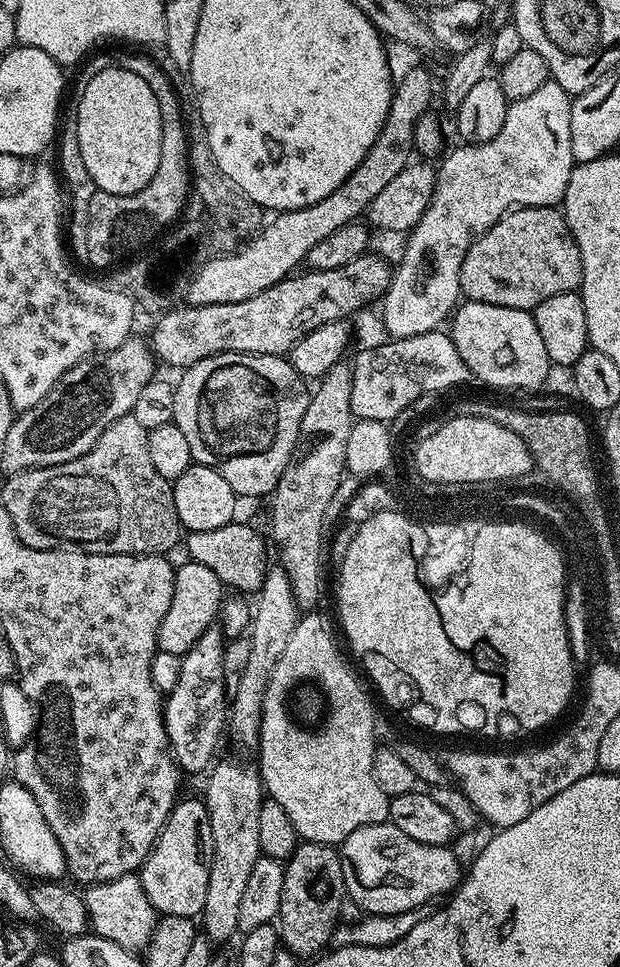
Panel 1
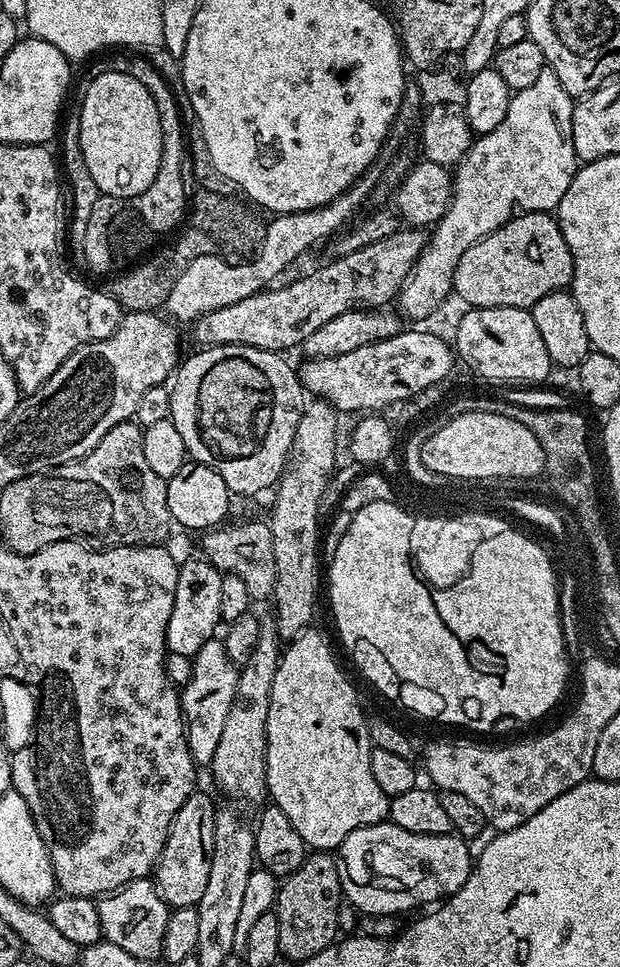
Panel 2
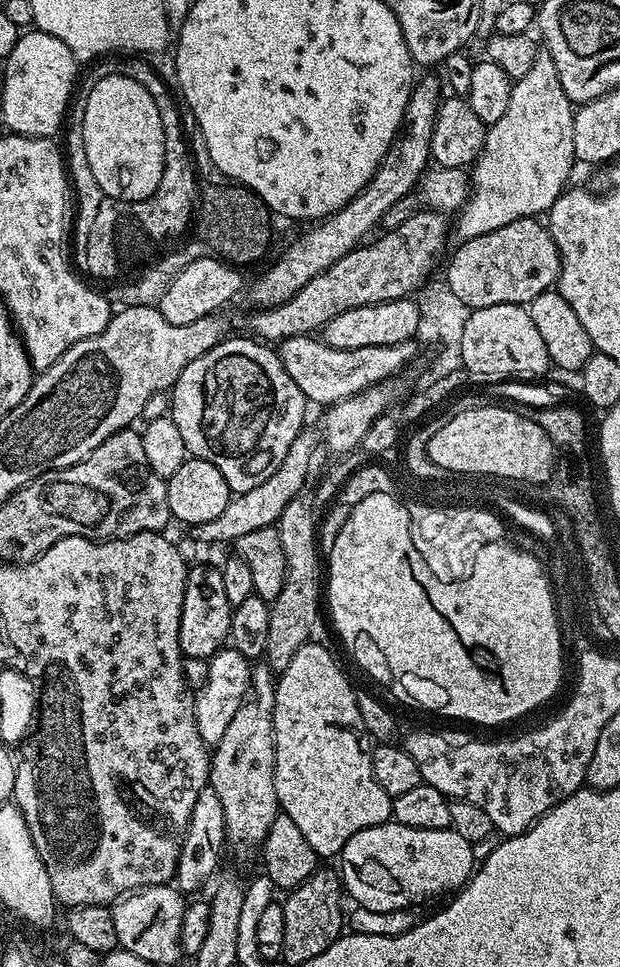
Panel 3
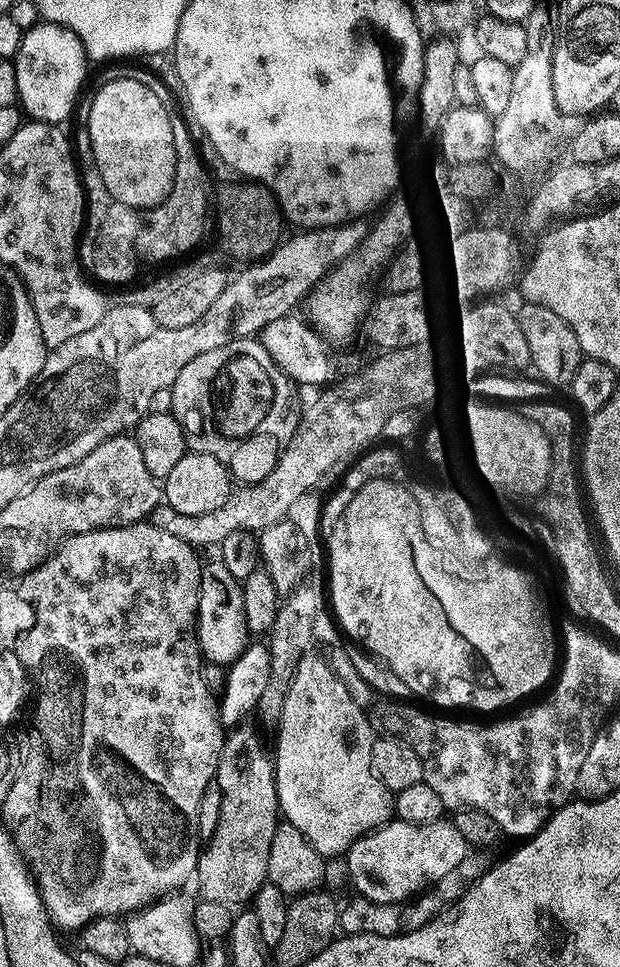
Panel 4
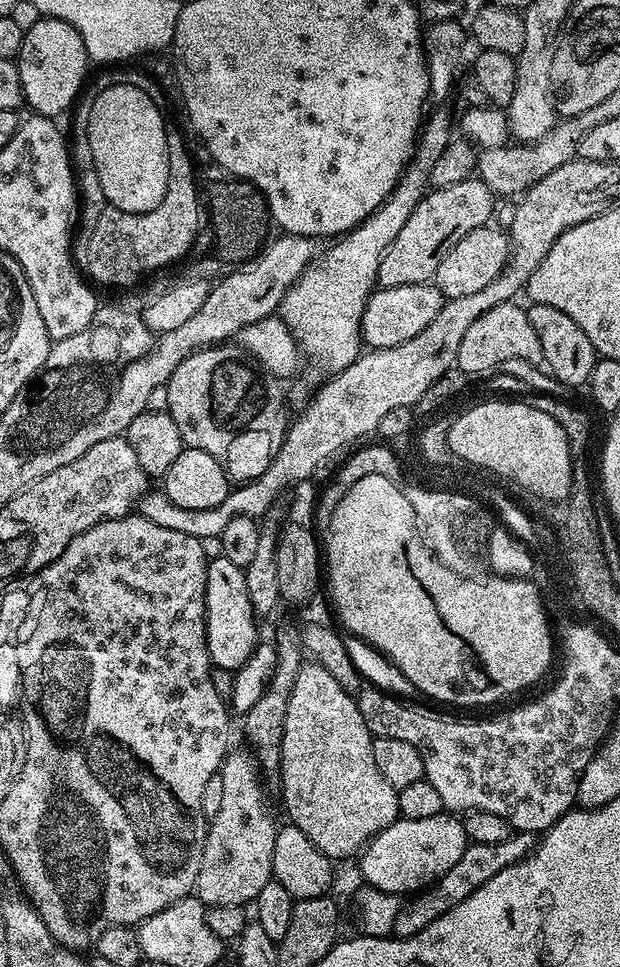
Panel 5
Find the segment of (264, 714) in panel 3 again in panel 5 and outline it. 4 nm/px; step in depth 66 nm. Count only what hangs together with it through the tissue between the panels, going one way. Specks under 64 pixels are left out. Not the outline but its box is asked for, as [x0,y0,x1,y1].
[194,751,278,908]

